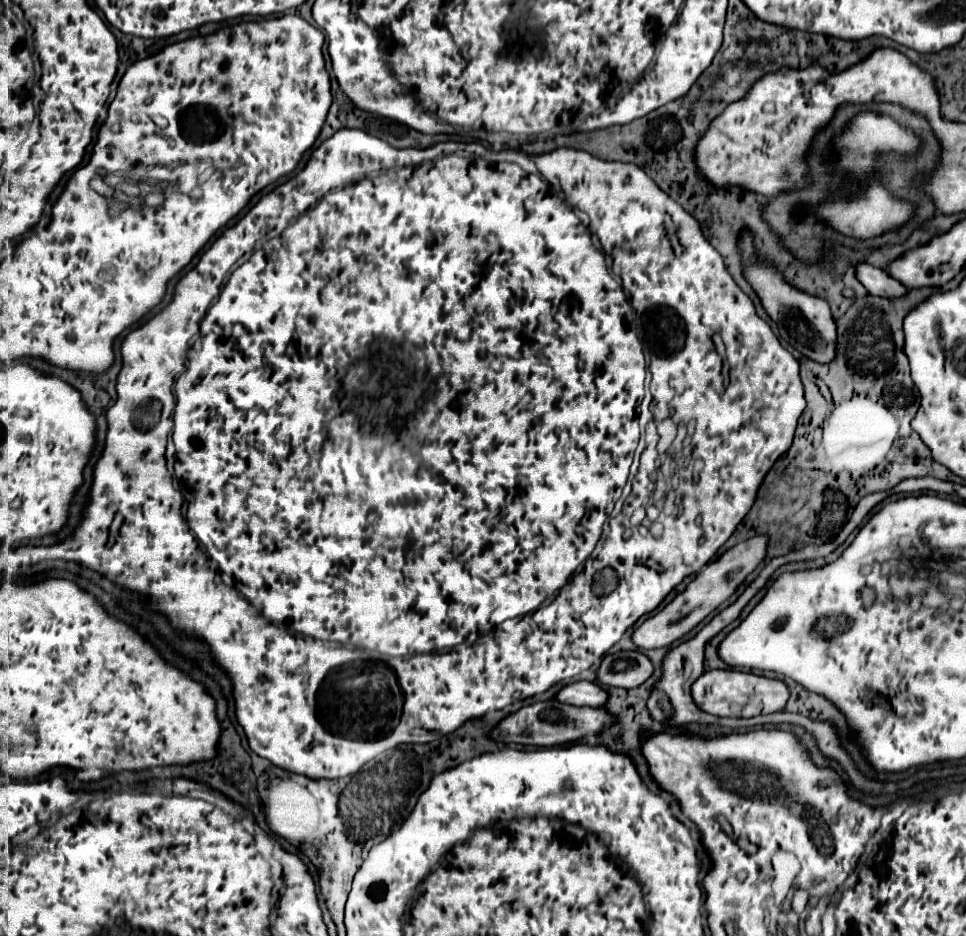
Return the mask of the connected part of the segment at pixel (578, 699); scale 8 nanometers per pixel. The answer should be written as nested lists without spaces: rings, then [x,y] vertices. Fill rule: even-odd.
[[[578,681],[578,683],[570,683],[566,685],[556,699],[562,703],[570,703],[570,705],[590,705],[590,707],[600,707],[606,705],[608,701],[608,691],[602,689],[600,685],[592,683],[592,681]]]

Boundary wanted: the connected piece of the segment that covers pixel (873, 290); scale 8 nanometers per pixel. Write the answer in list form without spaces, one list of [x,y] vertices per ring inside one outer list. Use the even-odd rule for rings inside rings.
[[[860,263],[856,275],[858,275],[860,283],[868,289],[870,295],[888,297],[888,299],[896,299],[896,297],[908,295],[908,289],[900,281],[896,281],[894,277],[890,277],[882,269],[872,267],[868,263]]]

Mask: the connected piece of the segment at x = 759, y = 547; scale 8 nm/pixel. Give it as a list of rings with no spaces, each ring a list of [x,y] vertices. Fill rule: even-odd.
[[[758,535],[752,537],[748,541],[742,541],[738,545],[734,545],[732,549],[728,549],[724,555],[720,555],[716,561],[708,563],[698,575],[696,579],[686,587],[686,591],[682,591],[680,595],[676,595],[660,613],[656,613],[654,617],[648,617],[632,635],[634,643],[640,649],[656,649],[656,647],[668,647],[672,645],[676,639],[688,635],[698,623],[702,623],[716,607],[720,607],[726,599],[730,599],[736,589],[744,583],[744,579],[760,565],[760,561],[766,557],[768,551],[768,537],[766,535]]]

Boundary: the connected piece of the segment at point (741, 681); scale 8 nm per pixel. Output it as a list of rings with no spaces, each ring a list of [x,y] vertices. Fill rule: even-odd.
[[[714,669],[700,675],[700,679],[692,685],[692,697],[702,711],[716,717],[756,717],[784,709],[790,697],[790,689],[780,679],[768,679],[736,669]]]

